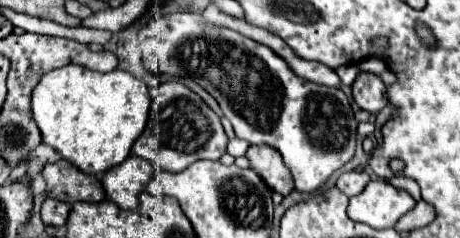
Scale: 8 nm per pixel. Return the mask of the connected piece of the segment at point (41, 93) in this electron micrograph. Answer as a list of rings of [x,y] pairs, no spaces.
[[[67,65],[45,73],[31,95],[31,111],[43,143],[51,145],[65,161],[87,175],[105,173],[123,163],[135,139],[145,129],[149,115],[147,85],[127,71],[89,71],[81,65]]]

